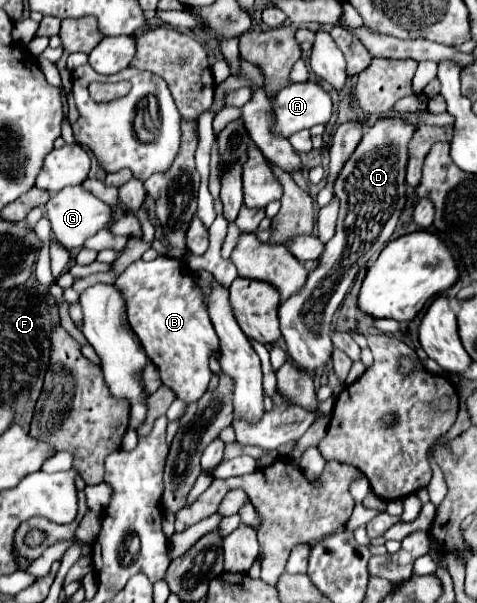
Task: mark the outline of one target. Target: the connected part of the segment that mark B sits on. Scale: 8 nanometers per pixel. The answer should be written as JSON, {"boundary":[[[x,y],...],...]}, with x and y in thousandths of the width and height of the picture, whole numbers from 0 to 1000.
{"boundary":[[[352,421],[319,434],[289,431],[247,458],[239,474],[264,501],[273,544],[294,557],[306,587],[331,607],[340,633],[365,647],[390,673],[419,663],[444,627],[436,594],[457,580],[457,557],[440,537],[423,484],[411,478],[386,431],[356,428]]]}

